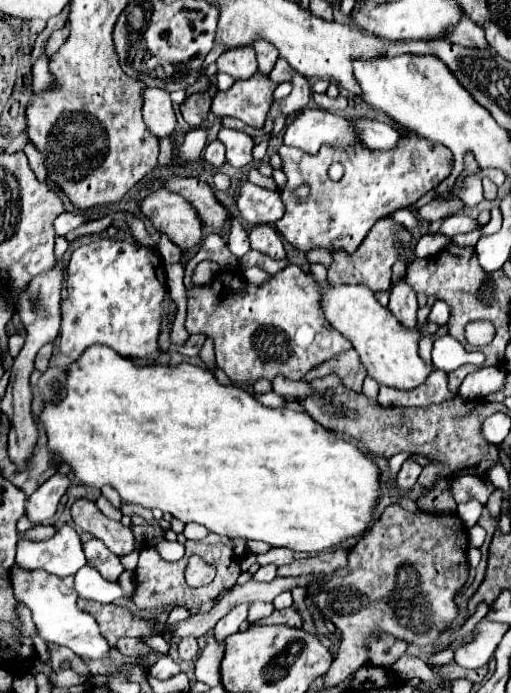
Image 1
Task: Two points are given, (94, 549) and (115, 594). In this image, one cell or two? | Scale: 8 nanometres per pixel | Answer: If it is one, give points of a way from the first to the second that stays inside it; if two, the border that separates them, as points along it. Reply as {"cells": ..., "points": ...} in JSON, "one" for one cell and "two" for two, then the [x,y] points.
{"cells":"two","points":[[86,564],[89,565],[89,567],[93,567],[93,569],[96,569],[103,576],[103,579],[106,579],[110,582],[117,582]]}

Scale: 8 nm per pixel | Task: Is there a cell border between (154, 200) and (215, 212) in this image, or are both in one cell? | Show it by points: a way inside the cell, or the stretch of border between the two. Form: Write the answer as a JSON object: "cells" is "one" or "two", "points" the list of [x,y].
{"cells":"two","points":[[161,185],[167,191],[176,193],[183,197],[185,201],[188,201],[197,211],[202,224]]}

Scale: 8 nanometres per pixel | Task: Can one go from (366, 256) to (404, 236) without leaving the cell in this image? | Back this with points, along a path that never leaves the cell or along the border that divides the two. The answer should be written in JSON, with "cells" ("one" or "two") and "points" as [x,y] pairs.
{"cells":"one","points":[[384,244]]}

